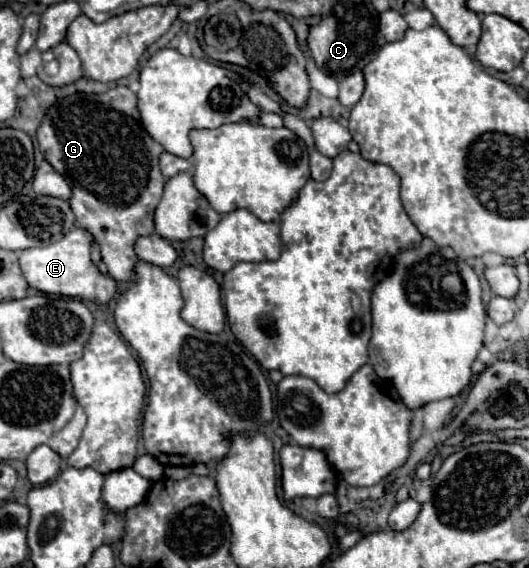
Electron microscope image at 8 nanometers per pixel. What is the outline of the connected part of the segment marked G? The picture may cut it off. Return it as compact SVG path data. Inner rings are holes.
M113 87L105 93L75 93L55 101L37 129L41 153L45 153L45 159L53 169L71 185L73 195L69 205L75 213L77 225L91 233L93 243L101 249L103 263L115 281L131 281L131 277L135 277L133 265L139 257L135 255L133 245L137 237L155 231L153 213L165 185L165 177L159 171L159 155L163 153L163 147L147 135L137 117L137 95L127 87Z

